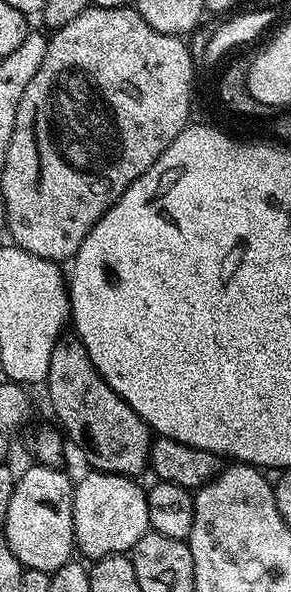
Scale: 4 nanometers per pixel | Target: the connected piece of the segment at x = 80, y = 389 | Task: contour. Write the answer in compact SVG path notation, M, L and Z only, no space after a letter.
M62 338L57 341L55 350L51 350L51 366L44 383L49 387L49 400L53 403L53 412L58 420L56 423L64 429L70 441L78 440L89 451L89 460L93 463L90 465L96 471L137 478L141 471L144 473L148 469L151 443L149 425L139 418L139 414L135 414L135 410L131 410L131 406L127 406L127 402L123 402L123 398L119 398L119 394L115 394L115 390L111 390L111 386L107 386L80 340Z

